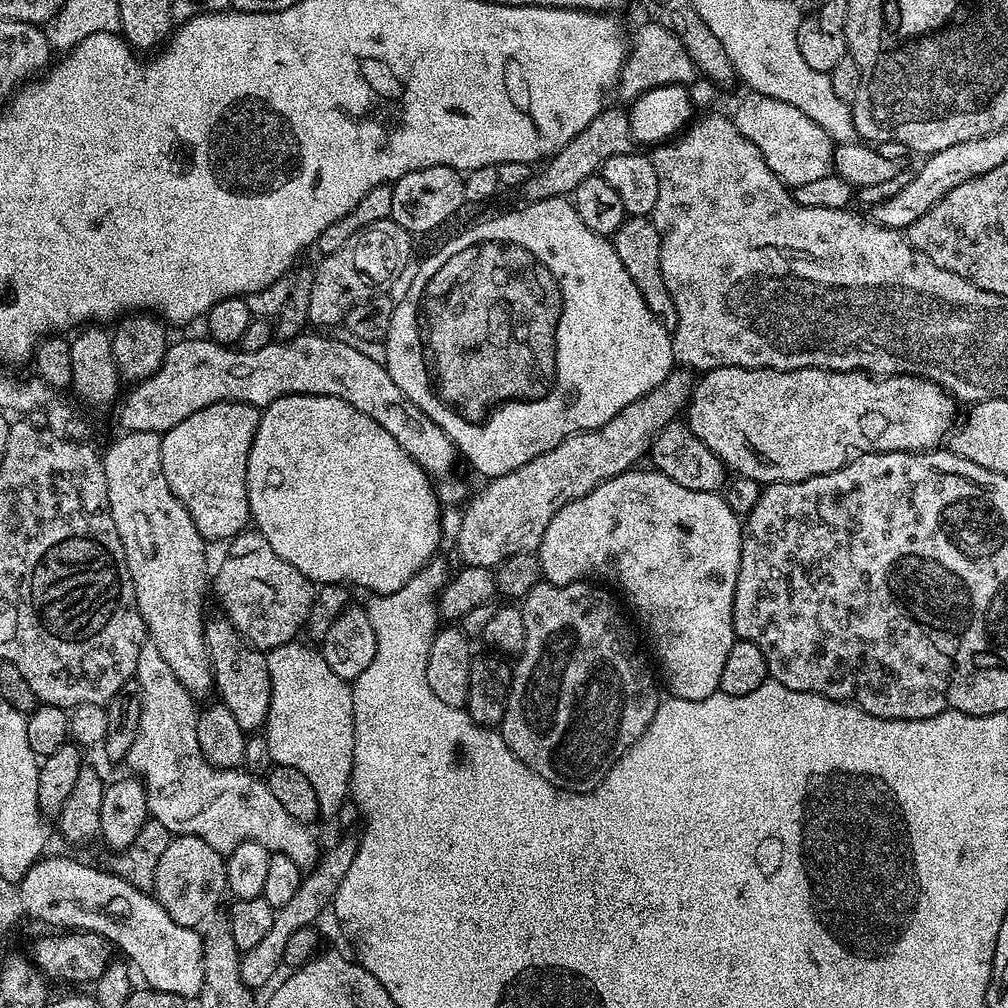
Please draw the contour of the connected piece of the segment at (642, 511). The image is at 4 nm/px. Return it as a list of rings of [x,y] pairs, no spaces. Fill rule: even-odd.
[[[629,470],[621,476],[610,478],[605,484],[599,484],[590,494],[562,506],[558,514],[546,526],[546,534],[542,534],[542,542],[538,549],[540,558],[540,575],[549,584],[575,584],[577,582],[604,582],[609,580],[613,589],[621,588],[624,596],[636,607],[648,636],[652,639],[652,648],[660,659],[660,668],[668,679],[668,688],[673,697],[681,700],[701,700],[707,696],[714,696],[720,692],[720,679],[722,678],[722,666],[726,666],[726,654],[730,654],[732,645],[738,637],[734,630],[734,618],[732,617],[732,603],[734,602],[734,590],[738,582],[738,570],[740,569],[740,555],[742,554],[742,520],[738,513],[728,505],[727,499],[720,494],[709,494],[698,490],[686,490],[686,486],[678,486],[666,474],[655,470],[640,472],[641,470]]]

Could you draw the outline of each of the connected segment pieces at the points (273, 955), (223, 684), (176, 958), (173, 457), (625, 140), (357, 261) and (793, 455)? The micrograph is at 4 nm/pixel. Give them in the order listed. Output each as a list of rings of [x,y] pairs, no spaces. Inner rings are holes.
[[[344,836],[341,840],[336,840],[328,849],[326,847],[316,860],[314,867],[307,875],[301,879],[296,893],[286,902],[286,906],[276,909],[274,923],[270,926],[269,932],[257,942],[250,946],[240,957],[240,981],[247,988],[259,990],[272,975],[284,964],[286,954],[286,941],[293,934],[303,928],[311,928],[317,922],[316,919],[323,914],[324,908],[329,907],[330,901],[336,897],[338,886],[342,886],[342,878],[346,878],[346,870],[350,870],[350,865],[354,862],[354,854],[358,854],[360,836]]]
[[[223,615],[213,620],[211,617],[205,623],[204,641],[208,647],[214,688],[217,693],[220,691],[219,703],[224,704],[230,714],[234,714],[245,734],[259,733],[268,723],[272,693],[267,655],[261,649],[252,647]]]
[[[56,856],[43,857],[28,868],[12,892],[20,896],[20,914],[24,919],[38,920],[64,930],[98,933],[109,941],[131,965],[139,970],[143,983],[156,990],[165,990],[187,1000],[195,999],[202,988],[204,973],[204,938],[197,929],[179,926],[151,894],[131,886],[124,877],[108,870],[98,870],[82,862]]]
[[[211,404],[206,406],[206,410],[190,414],[190,418],[182,418],[178,426],[174,426],[160,437],[162,470],[166,474],[166,482],[170,482],[170,490],[182,502],[182,506],[186,506],[194,526],[205,541],[228,542],[249,527],[246,470],[252,439],[260,425],[260,414],[261,409],[253,404]]]
[[[612,106],[605,107],[603,112],[596,115],[594,122],[590,122],[590,126],[586,126],[586,130],[582,130],[582,134],[578,134],[570,142],[566,142],[566,146],[562,146],[562,150],[558,150],[556,155],[545,163],[548,165],[545,166],[544,172],[537,171],[525,182],[522,189],[522,195],[525,196],[523,199],[531,202],[555,196],[571,197],[578,182],[597,175],[600,167],[606,162],[606,158],[610,158],[614,154],[631,152],[633,148],[634,141],[628,125],[628,112],[624,108],[622,110],[612,108]]]
[[[379,220],[354,234],[342,250],[334,250],[334,254],[323,257],[320,265],[312,272],[312,289],[310,290],[310,314],[308,315],[309,325],[315,326],[320,330],[332,330],[345,323],[345,316],[352,308],[359,308],[363,300],[368,300],[377,295],[378,290],[387,280],[392,280],[408,264],[408,259],[412,256],[413,233],[402,230],[398,222],[393,220]]]
[[[738,366],[713,368],[705,371],[701,376],[704,377],[693,383],[692,397],[688,399],[686,409],[688,429],[723,462],[725,469],[732,471],[733,468],[737,477],[754,480],[761,486],[780,484],[781,482],[798,482],[806,478],[814,478],[823,472],[838,470],[842,465],[847,464],[850,459],[848,448],[853,448],[853,453],[856,454],[866,452],[927,452],[935,449],[939,445],[936,443],[939,440],[941,443],[947,437],[954,421],[957,419],[957,401],[937,384],[930,380],[921,380],[918,376],[882,376],[877,378],[861,371],[827,372],[821,368],[799,368],[789,372],[779,372],[776,368],[739,368]]]

